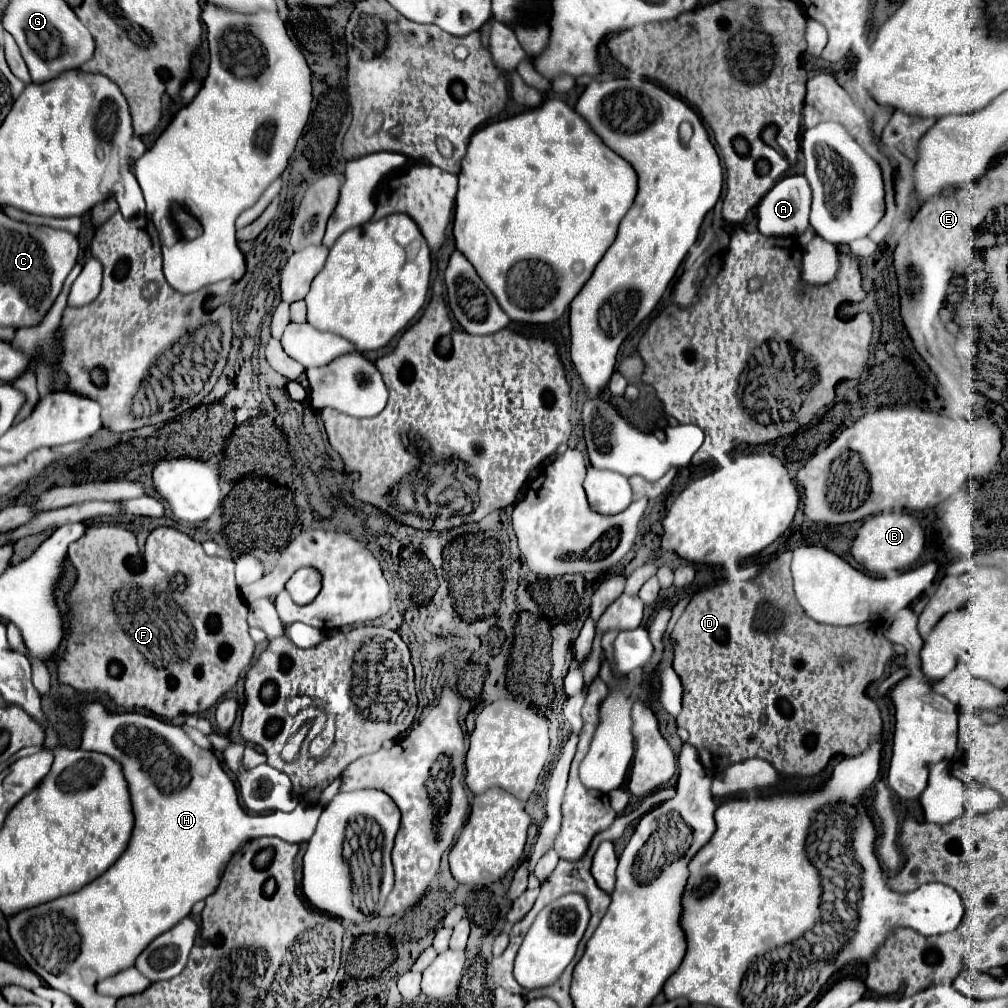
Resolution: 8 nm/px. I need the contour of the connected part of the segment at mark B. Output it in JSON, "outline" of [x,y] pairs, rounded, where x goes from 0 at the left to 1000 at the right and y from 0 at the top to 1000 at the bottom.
{"outline":[[[880,508],[864,512],[862,516],[856,518],[844,542],[844,550],[860,567],[878,569],[904,562],[916,550],[916,540],[918,540],[918,528],[908,512],[900,508]]]}

